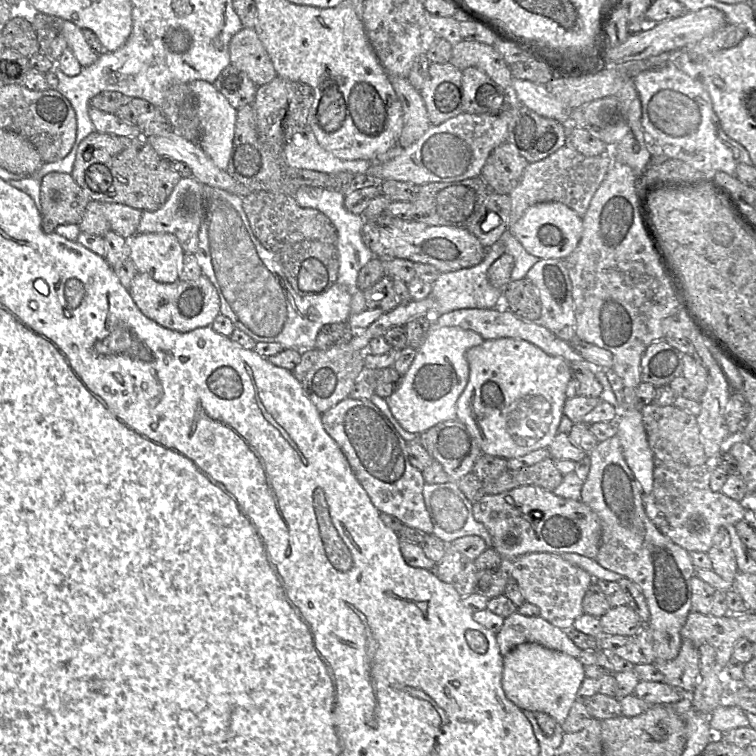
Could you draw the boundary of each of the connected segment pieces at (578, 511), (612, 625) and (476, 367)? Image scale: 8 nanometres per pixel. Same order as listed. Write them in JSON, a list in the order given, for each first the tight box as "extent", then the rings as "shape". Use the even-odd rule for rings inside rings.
[{"extent":[473,486,601,560],"shape":[[[520,486],[499,494],[485,494],[473,504],[473,517],[486,527],[491,536],[491,547],[504,560],[515,560],[529,553],[577,553],[595,559],[601,543],[601,523],[589,506],[580,500],[556,496],[539,486]]]},{"extent":[599,605,646,637],"shape":[[[628,605],[610,608],[599,619],[602,635],[634,637],[646,625]]]},{"extent":[457,338,572,459],"shape":[[[517,338],[485,340],[466,352],[469,363],[468,383],[457,401],[457,420],[476,438],[484,454],[505,459],[524,456],[548,448],[555,435],[567,400],[566,388],[572,379],[570,364],[561,357],[547,354],[538,346]]]}]

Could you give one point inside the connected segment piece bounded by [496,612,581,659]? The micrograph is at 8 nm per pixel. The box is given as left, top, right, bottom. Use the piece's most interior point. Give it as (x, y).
(517, 629)

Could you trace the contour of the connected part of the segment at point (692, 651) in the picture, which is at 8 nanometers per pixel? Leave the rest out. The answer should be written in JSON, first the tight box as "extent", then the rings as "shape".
{"extent":[654,640,699,694],"shape":[[[682,640],[676,658],[669,661],[656,661],[654,664],[664,676],[664,682],[681,689],[684,694],[691,694],[699,681],[699,653],[690,640]]]}

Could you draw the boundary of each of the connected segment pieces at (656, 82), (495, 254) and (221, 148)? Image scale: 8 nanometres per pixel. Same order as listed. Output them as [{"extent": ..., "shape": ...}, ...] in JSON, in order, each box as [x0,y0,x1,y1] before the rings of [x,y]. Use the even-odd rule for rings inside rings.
[{"extent":[633,64,751,177],"shape":[[[667,64],[641,72],[633,82],[641,101],[645,141],[659,147],[665,157],[682,160],[709,177],[719,171],[735,175],[739,164],[751,165],[747,150],[722,130],[700,79],[688,76],[673,64]]]},{"extent":[430,239,505,315],"shape":[[[500,239],[487,249],[484,259],[477,265],[452,272],[440,273],[433,283],[430,296],[433,298],[433,315],[442,315],[460,309],[492,309],[502,302],[502,289],[494,287],[488,280],[488,269],[505,253]]]},{"extent":[188,80,237,170],"shape":[[[194,80],[189,82],[188,86],[196,103],[200,121],[201,137],[198,144],[219,169],[226,170],[233,146],[237,109],[231,106],[213,83]]]}]

